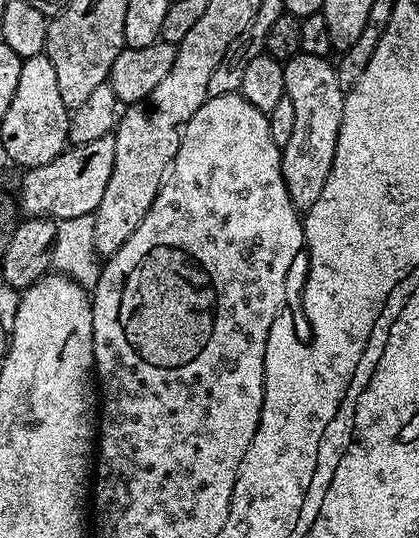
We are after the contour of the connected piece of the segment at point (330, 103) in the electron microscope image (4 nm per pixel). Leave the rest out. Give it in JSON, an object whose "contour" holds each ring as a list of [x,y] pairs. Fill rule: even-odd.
{"contour":[[[299,53],[295,58],[284,61],[283,82],[285,83],[285,99],[295,106],[295,127],[291,129],[291,138],[281,149],[281,173],[287,186],[287,194],[291,202],[299,210],[307,210],[315,206],[323,185],[327,183],[327,174],[335,158],[335,146],[339,138],[339,130],[343,122],[343,106],[345,105],[346,89],[339,86],[336,67],[324,56]]]}

